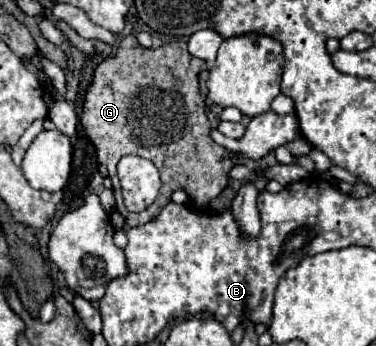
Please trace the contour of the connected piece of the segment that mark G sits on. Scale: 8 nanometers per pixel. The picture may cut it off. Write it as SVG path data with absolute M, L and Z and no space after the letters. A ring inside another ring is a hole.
M127 35L121 39L117 53L113 57L107 57L105 61L101 61L95 67L89 93L85 95L81 123L83 123L87 137L93 141L93 145L97 149L99 163L107 167L109 179L113 181L113 195L117 201L117 211L125 217L127 229L143 225L149 219L153 219L155 211L161 209L159 207L163 203L161 199L165 199L165 203L169 203L171 193L175 189L185 189L189 193L189 197L193 201L197 201L197 207L203 209L203 207L207 207L207 203L211 199L215 199L227 187L229 169L235 163L233 161L235 155L229 153L227 149L215 145L211 139L211 127L209 127L209 119L205 115L205 101L199 95L199 73L201 73L203 65L205 63L201 59L195 59L189 55L185 41L173 41L173 43L161 45L159 49L147 49L147 47L139 45L135 35ZM123 155L145 157L145 159L153 161L161 171L161 181L163 181L161 197L149 207L149 211L129 213L127 207L123 205L121 187L119 187L119 179L115 173L115 165L117 165L119 157L123 157Z

